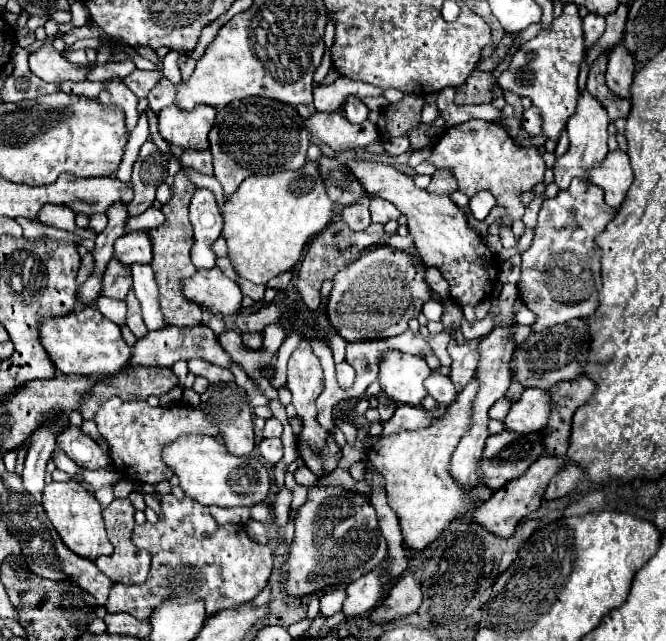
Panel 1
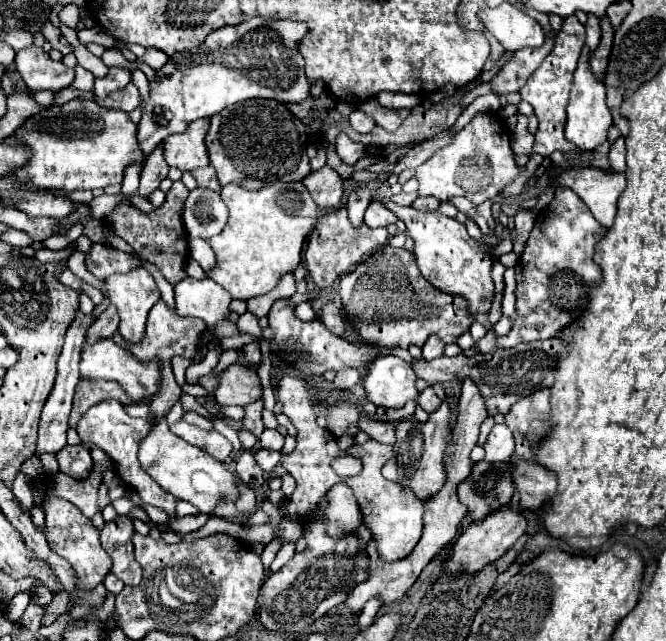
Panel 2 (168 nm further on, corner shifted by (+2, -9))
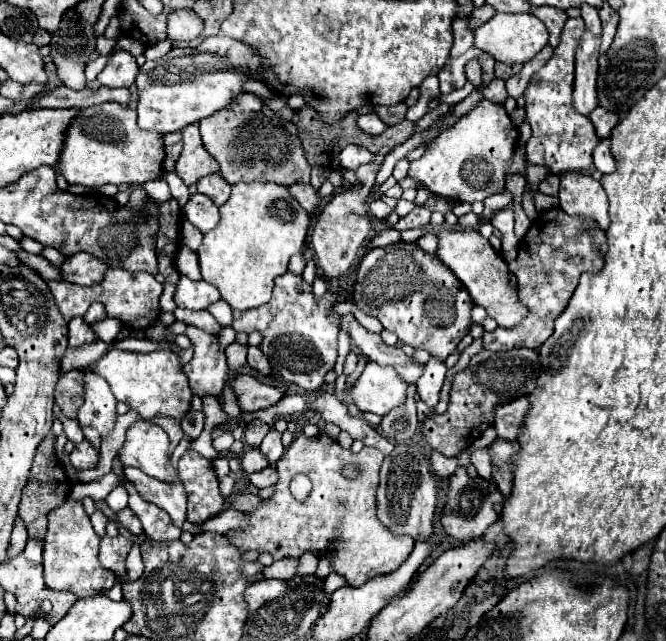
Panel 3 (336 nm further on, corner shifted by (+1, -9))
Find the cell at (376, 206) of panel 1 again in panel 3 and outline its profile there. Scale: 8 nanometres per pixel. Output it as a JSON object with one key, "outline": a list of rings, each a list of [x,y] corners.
{"outline":[[[381,199],[371,201],[371,203],[369,203],[369,209],[371,209],[371,215],[373,215],[373,217],[377,217],[377,219],[381,219],[381,221],[383,221],[383,219],[387,219],[387,217],[389,217],[389,213],[393,211],[393,209],[391,209],[387,203],[383,203]]]}

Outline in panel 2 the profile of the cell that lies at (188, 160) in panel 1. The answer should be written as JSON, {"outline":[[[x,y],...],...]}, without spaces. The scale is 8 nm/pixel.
{"outline":[[[212,165],[202,167],[202,169],[196,169],[192,175],[194,175],[194,179],[198,181],[200,187],[208,187],[208,189],[220,193],[222,187],[220,187],[220,183],[218,183],[218,177],[216,177],[216,171],[214,171]]]}

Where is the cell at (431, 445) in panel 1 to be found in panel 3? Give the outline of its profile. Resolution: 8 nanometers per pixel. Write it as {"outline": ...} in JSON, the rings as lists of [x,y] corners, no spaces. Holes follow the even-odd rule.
{"outline":[[[299,433],[297,439],[285,449],[283,457],[275,463],[279,475],[275,495],[263,501],[255,511],[249,511],[251,531],[227,533],[227,537],[237,549],[241,549],[241,553],[247,549],[255,549],[259,553],[269,551],[275,559],[301,557],[305,551],[315,551],[321,555],[333,537],[341,537],[341,545],[335,547],[333,563],[335,571],[343,575],[351,587],[359,587],[375,575],[391,573],[409,557],[415,539],[409,535],[393,535],[377,519],[375,495],[381,463],[383,453],[379,449],[363,447],[361,453],[351,453],[327,435],[305,437],[305,433]],[[343,463],[355,463],[361,467],[355,481],[347,481],[341,475]],[[299,473],[307,475],[313,483],[313,489],[305,501],[297,501],[289,491],[289,481]]]}

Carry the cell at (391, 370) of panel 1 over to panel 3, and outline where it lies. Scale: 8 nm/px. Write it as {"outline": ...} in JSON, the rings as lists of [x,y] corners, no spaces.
{"outline":[[[369,361],[353,385],[351,397],[361,411],[385,415],[393,407],[405,403],[407,383],[395,373],[393,367]]]}

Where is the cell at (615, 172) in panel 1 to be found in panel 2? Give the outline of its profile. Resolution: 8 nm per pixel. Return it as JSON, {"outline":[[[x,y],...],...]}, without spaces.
{"outline":[[[570,167],[558,175],[558,185],[568,187],[590,207],[602,227],[610,227],[616,217],[616,201],[624,191],[626,179],[622,173],[608,175],[592,167]]]}

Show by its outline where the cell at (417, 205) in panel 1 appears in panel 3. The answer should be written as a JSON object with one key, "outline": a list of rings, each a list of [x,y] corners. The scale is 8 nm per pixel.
{"outline":[[[439,231],[437,233],[437,251],[435,257],[449,267],[449,271],[461,281],[461,285],[469,291],[475,305],[483,307],[491,319],[501,327],[515,327],[523,317],[527,317],[527,309],[519,305],[517,293],[509,287],[509,267],[499,253],[491,247],[491,243],[481,237],[479,231]]]}

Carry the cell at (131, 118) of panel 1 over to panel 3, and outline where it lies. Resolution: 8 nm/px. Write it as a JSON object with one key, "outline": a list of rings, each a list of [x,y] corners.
{"outline":[[[117,51],[105,65],[105,69],[97,75],[97,81],[105,87],[131,87],[135,83],[135,77],[139,73],[139,67],[135,63],[135,57],[127,51]]]}

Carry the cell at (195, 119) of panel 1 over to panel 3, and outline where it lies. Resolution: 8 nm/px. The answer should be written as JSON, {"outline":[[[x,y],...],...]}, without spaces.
{"outline":[[[189,125],[181,131],[183,135],[183,151],[177,159],[175,173],[185,181],[185,185],[197,183],[201,177],[217,173],[219,165],[217,161],[205,151],[203,141],[199,137],[199,127]]]}

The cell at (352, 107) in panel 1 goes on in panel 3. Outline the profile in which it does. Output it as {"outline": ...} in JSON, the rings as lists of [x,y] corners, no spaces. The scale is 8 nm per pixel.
{"outline":[[[375,113],[359,115],[359,117],[357,117],[357,125],[359,125],[361,131],[365,131],[365,133],[369,133],[369,135],[381,135],[381,133],[387,129],[387,125],[385,125]]]}

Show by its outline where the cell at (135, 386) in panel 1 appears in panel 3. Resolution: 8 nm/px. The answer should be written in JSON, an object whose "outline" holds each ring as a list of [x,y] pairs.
{"outline":[[[67,371],[61,373],[57,389],[55,389],[55,403],[61,407],[61,413],[69,419],[77,417],[77,409],[83,405],[85,395],[85,375],[83,371]]]}

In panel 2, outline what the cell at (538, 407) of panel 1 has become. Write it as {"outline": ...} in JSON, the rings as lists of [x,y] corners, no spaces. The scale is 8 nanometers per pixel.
{"outline":[[[502,423],[502,425],[494,425],[494,429],[490,431],[486,443],[484,443],[484,461],[490,465],[496,463],[508,463],[512,453],[514,453],[514,439],[510,429]]]}

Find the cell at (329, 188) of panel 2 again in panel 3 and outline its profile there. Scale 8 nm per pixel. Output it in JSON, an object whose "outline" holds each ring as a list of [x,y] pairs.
{"outline":[[[293,183],[291,187],[291,195],[303,205],[303,209],[307,209],[309,213],[315,213],[315,209],[321,205],[323,197],[319,195],[319,191],[315,191],[311,185],[305,183]]]}

